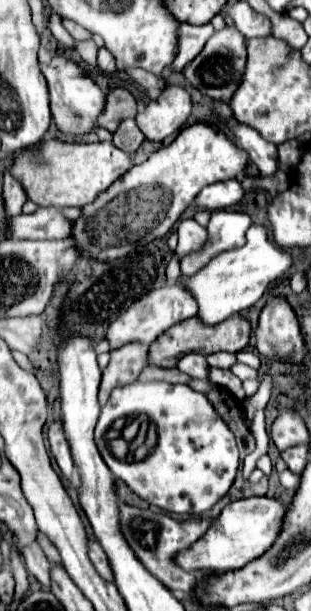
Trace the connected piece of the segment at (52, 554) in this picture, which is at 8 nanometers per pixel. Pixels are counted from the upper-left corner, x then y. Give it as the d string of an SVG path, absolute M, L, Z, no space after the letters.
M39 531L37 534L37 542L42 548L44 554L47 556L47 559L57 565L63 565L61 556L55 546L51 543L51 541Z

